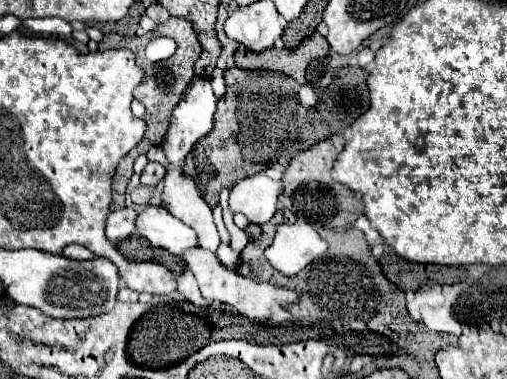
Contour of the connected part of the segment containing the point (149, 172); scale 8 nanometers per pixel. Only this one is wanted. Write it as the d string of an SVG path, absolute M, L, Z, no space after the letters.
M149 162L145 170L141 172L141 184L143 186L157 186L165 178L165 168L159 162Z

